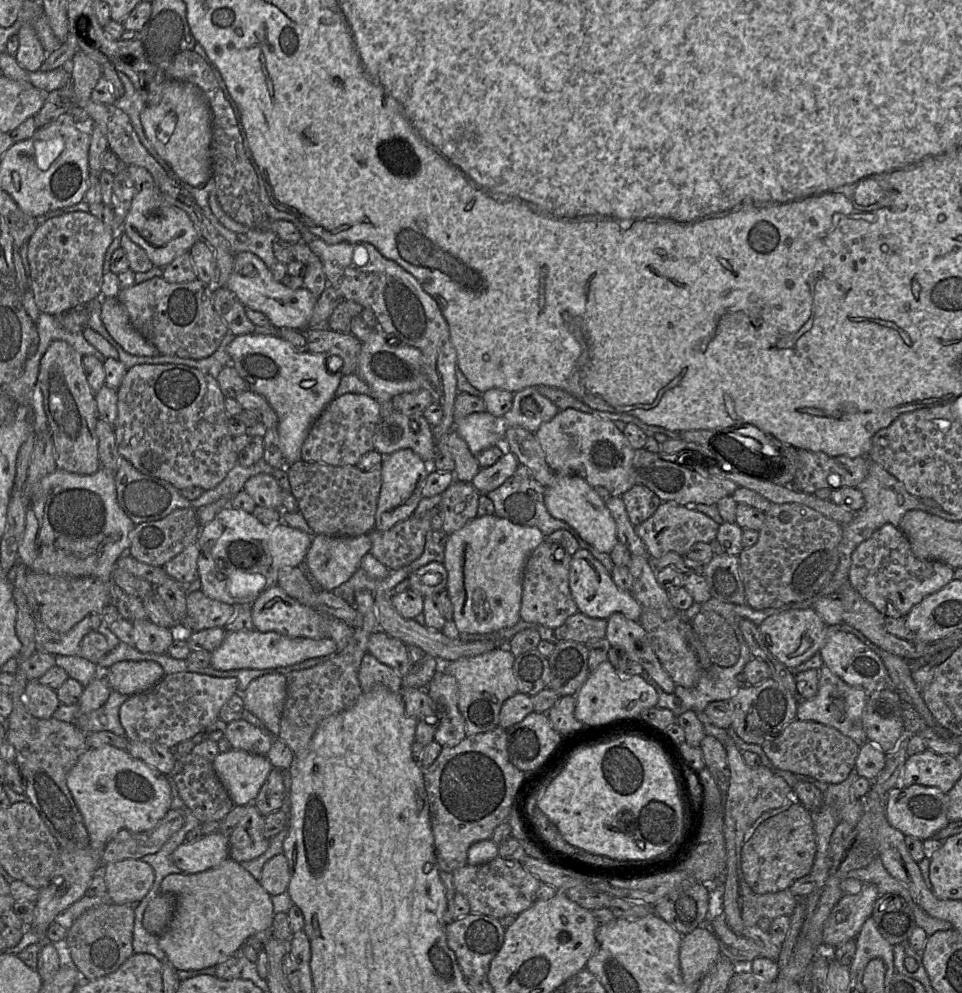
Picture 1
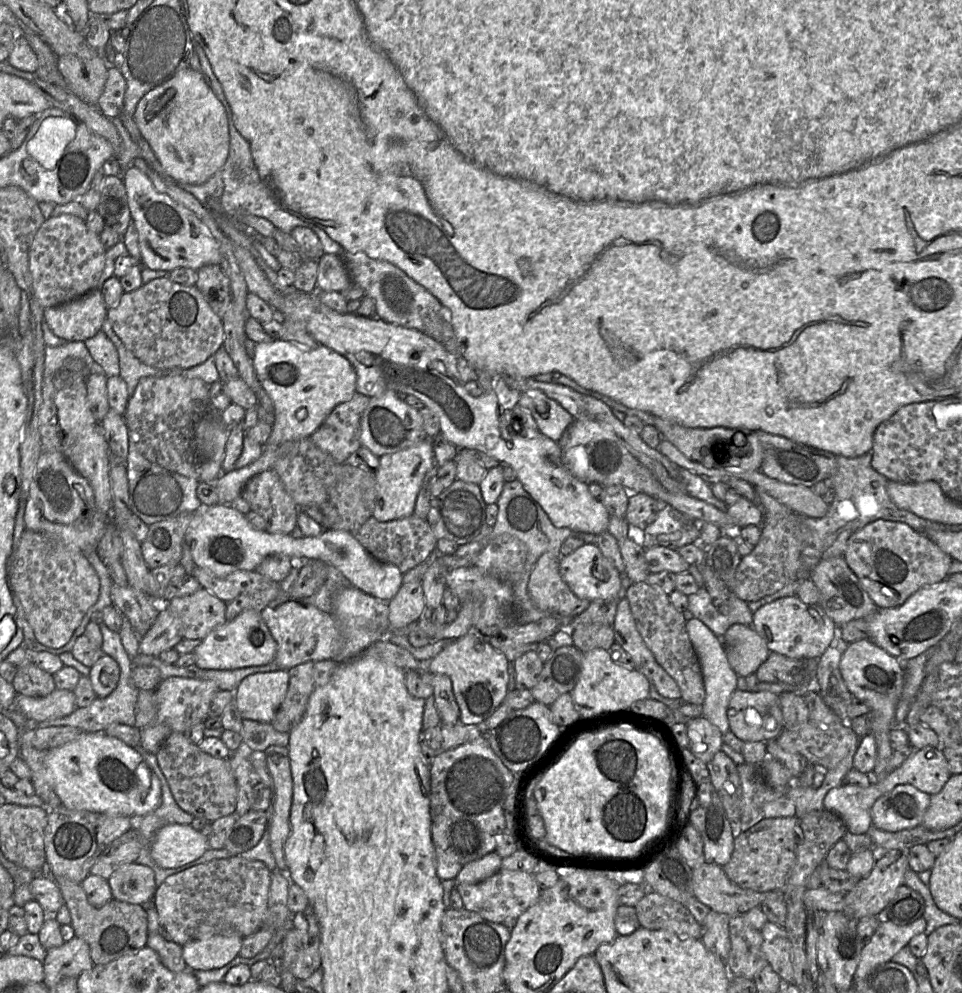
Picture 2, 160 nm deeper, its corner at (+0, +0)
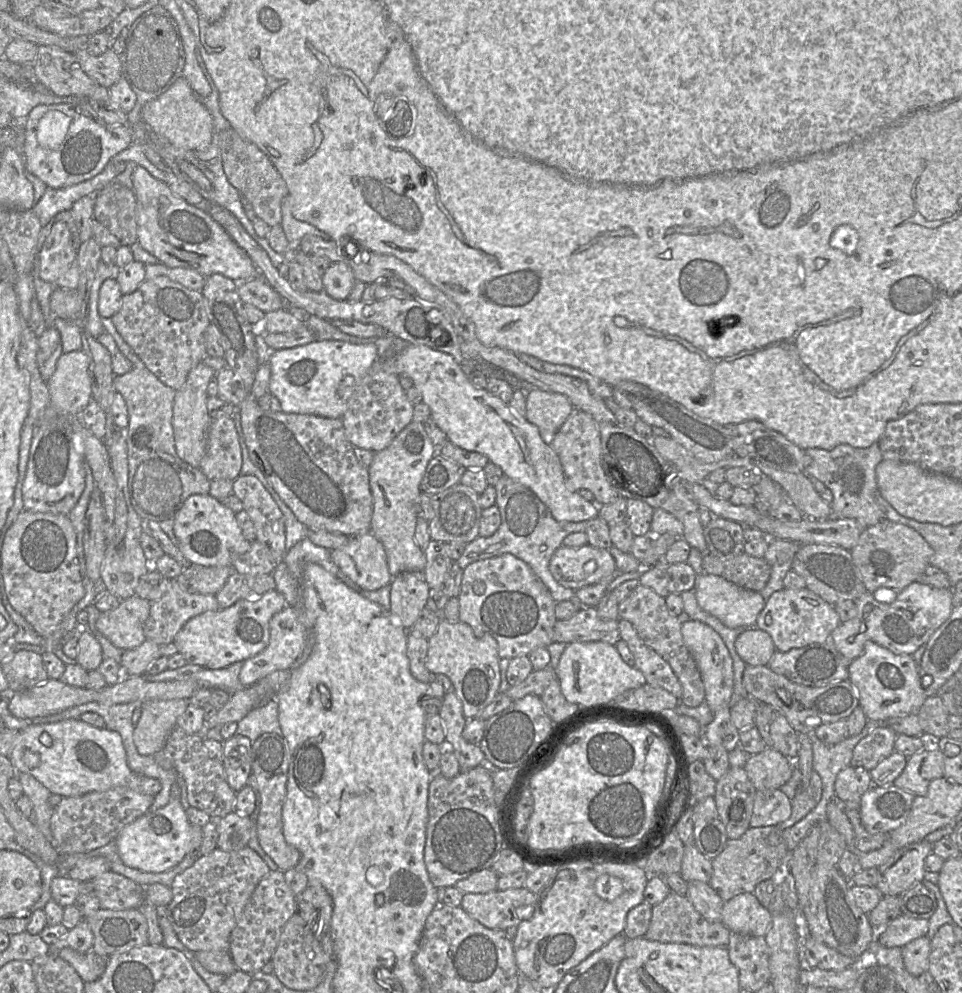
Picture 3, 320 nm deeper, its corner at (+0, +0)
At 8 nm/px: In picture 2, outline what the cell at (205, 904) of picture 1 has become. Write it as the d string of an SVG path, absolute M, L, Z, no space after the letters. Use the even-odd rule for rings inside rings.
M222 930L211 937L184 944L182 956L187 969L214 970L226 965L239 955L243 939L234 930Z

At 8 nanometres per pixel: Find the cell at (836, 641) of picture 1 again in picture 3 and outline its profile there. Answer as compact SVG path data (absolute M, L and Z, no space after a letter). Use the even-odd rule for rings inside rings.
M866 641L863 652L850 662L848 680L858 694L859 706L868 720L872 721L918 714L928 698L921 683L919 666L912 655L895 654L873 641Z

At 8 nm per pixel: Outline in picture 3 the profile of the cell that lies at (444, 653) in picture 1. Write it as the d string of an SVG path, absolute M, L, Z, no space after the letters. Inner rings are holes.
M596 607L583 608L570 619L557 620L553 628L554 642L569 644L572 642L602 641L614 645L618 640L620 640L618 620L601 619L597 614Z

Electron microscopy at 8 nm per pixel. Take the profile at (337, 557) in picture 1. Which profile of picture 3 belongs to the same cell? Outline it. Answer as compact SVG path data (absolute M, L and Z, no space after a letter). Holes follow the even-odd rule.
M276 589L252 599L240 599L227 608L207 611L189 619L176 634L174 644L186 660L209 669L222 669L261 653L269 642L271 617L286 607L283 594Z

